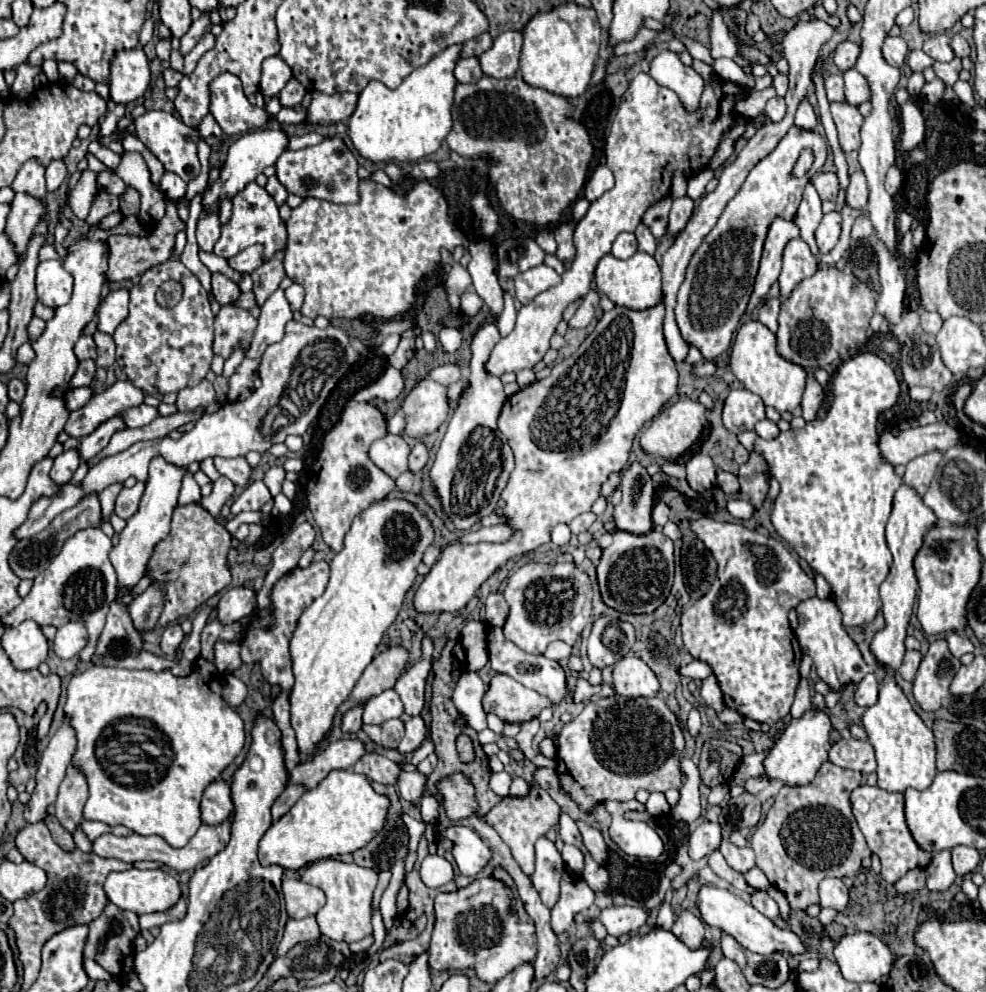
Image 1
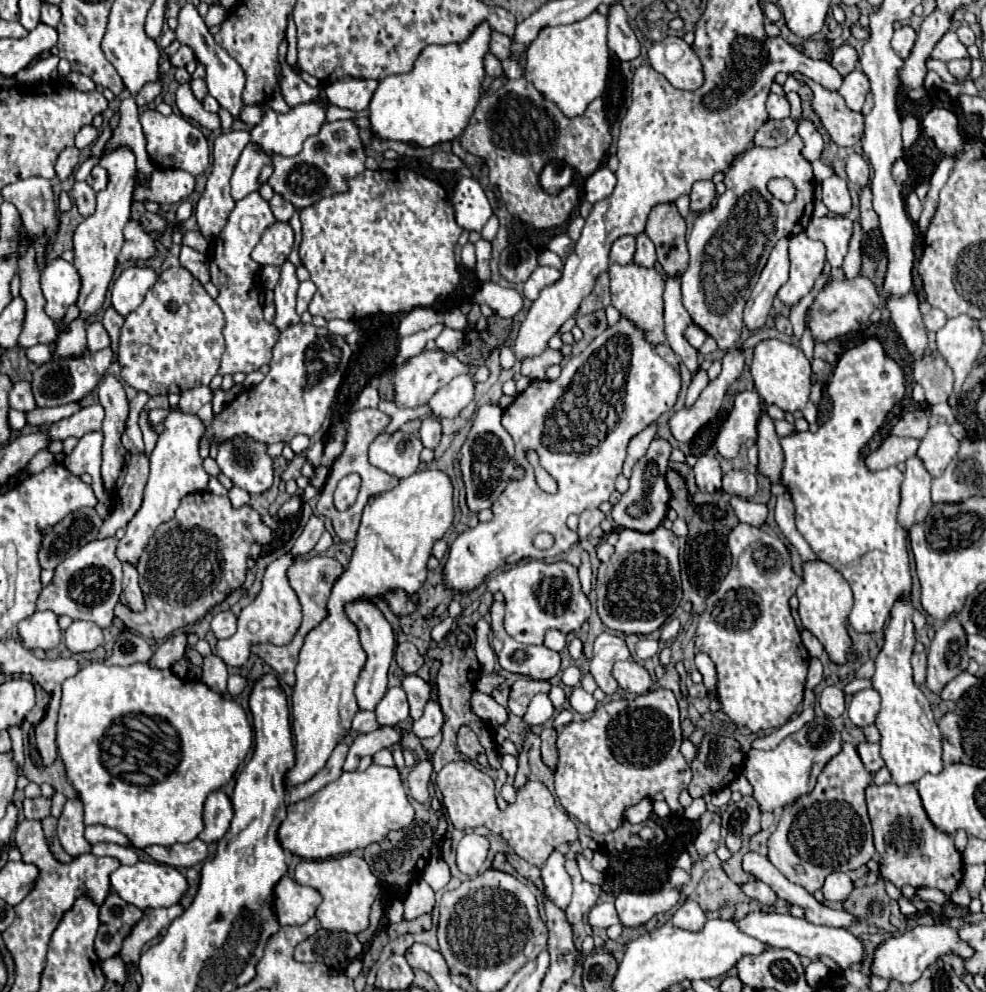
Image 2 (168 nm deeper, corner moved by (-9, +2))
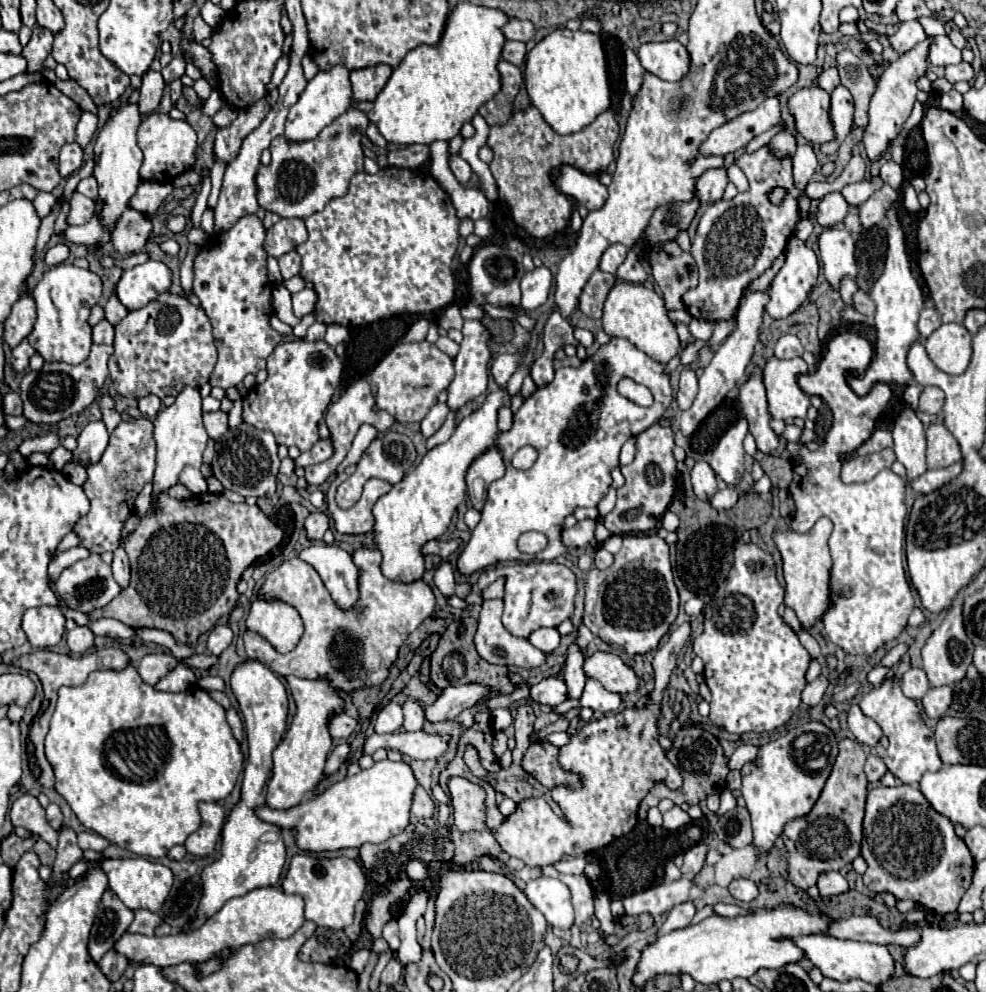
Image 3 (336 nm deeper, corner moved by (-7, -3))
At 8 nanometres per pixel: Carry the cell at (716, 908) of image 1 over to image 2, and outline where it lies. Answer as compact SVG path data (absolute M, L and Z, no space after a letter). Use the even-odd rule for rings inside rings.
M751 911L745 917L733 919L737 923L737 927L759 939L761 943L769 945L769 947L777 947L777 949L791 949L801 957L809 957L809 959L819 959L823 961L833 973L843 971L845 967L851 967L853 963L859 963L865 959L865 951L861 947L861 941L857 937L853 937L847 929L835 929L835 927L821 927L821 925L813 925L807 919L799 919L793 915L779 915L775 911Z

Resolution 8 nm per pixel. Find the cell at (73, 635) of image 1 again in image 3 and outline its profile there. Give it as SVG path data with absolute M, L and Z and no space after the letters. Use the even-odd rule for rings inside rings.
M77 626L67 632L67 646L75 654L85 654L87 650L93 648L93 632L87 626Z

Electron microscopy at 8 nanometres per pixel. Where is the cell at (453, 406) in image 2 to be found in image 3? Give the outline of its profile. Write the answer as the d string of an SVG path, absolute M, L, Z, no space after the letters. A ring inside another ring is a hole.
M465 320L461 332L463 342L455 360L455 380L447 390L447 404L451 410L459 410L469 400L483 394L489 380L489 330L481 324L481 320Z

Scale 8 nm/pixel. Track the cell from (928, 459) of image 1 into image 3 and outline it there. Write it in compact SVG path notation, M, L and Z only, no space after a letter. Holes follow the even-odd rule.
M931 424L927 428L927 466L929 468L947 468L961 460L959 444L943 428L943 424Z

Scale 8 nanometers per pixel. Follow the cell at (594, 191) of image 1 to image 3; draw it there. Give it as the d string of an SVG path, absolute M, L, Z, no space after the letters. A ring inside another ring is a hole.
M573 166L559 168L557 188L587 210L599 210L607 200L607 188L599 182L599 178L579 172Z

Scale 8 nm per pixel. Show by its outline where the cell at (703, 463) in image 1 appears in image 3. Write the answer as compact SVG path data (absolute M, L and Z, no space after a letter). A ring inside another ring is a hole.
M697 462L691 470L693 490L701 500L709 500L717 492L717 478L715 472L707 462Z

